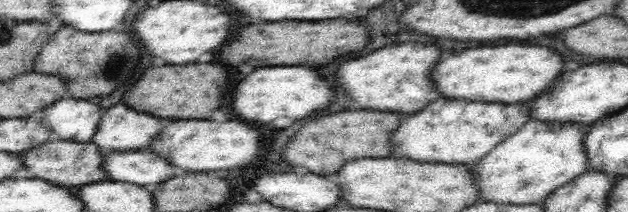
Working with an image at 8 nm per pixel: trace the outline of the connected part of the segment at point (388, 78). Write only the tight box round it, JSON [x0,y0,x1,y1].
[336,43,439,113]

